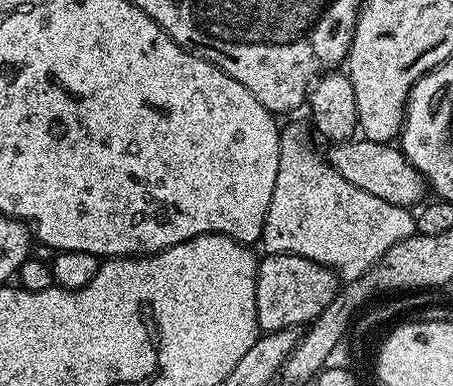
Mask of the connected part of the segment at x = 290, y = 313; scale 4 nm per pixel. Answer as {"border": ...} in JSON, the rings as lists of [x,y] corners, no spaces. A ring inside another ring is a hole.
{"border":[[[279,252],[263,255],[259,259],[258,273],[256,274],[256,318],[258,319],[259,329],[263,333],[268,333],[285,328],[301,329],[303,326],[308,326],[321,314],[324,306],[328,306],[328,302],[332,302],[332,298],[338,296],[339,291],[339,277],[334,275],[331,268],[312,262],[308,258],[289,256]]]}

